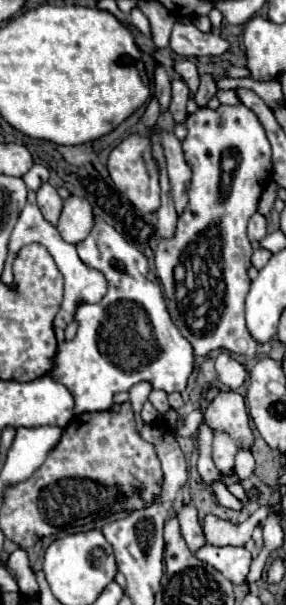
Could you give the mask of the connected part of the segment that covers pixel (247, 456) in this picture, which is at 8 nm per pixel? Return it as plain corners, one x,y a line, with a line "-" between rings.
240,449
235,457
235,472
238,478
246,479
254,472
255,464
251,452

